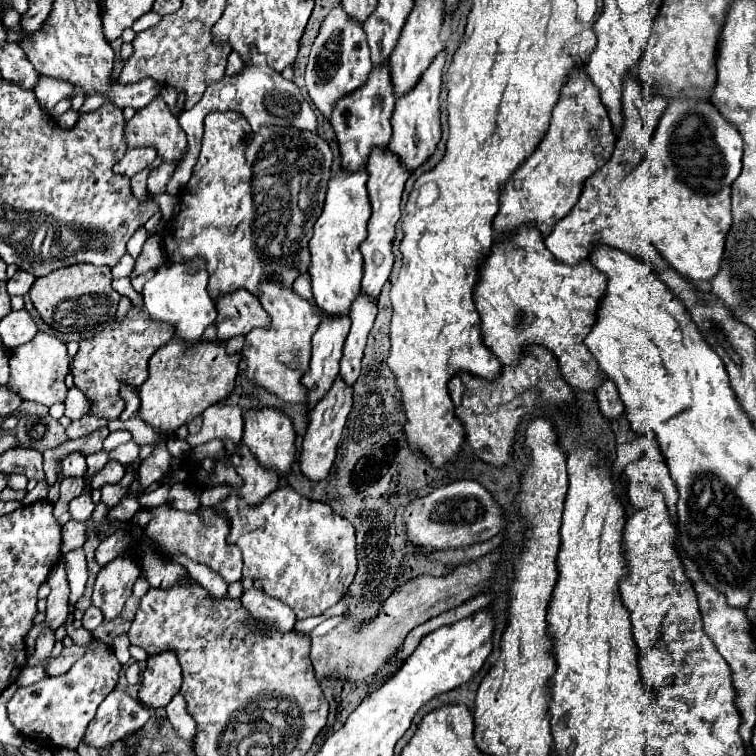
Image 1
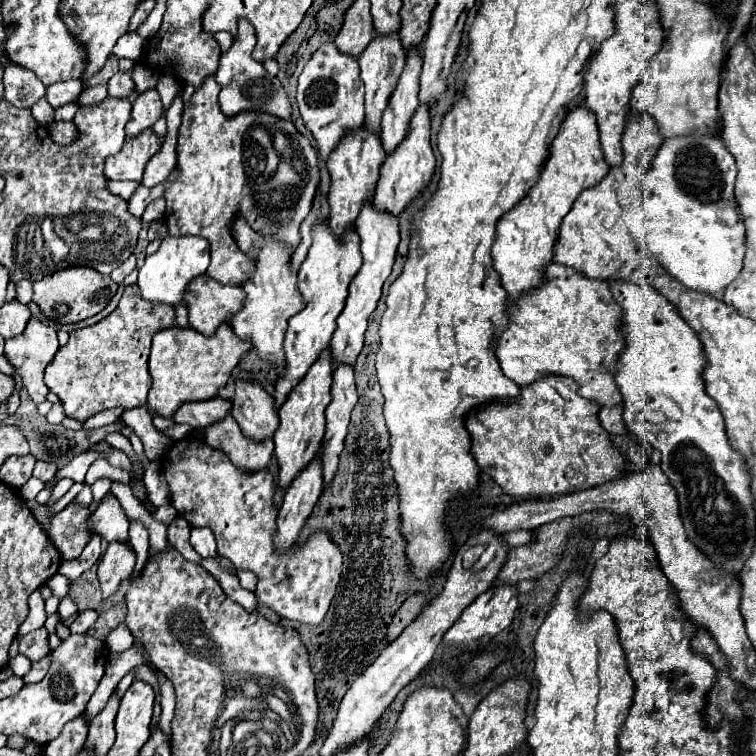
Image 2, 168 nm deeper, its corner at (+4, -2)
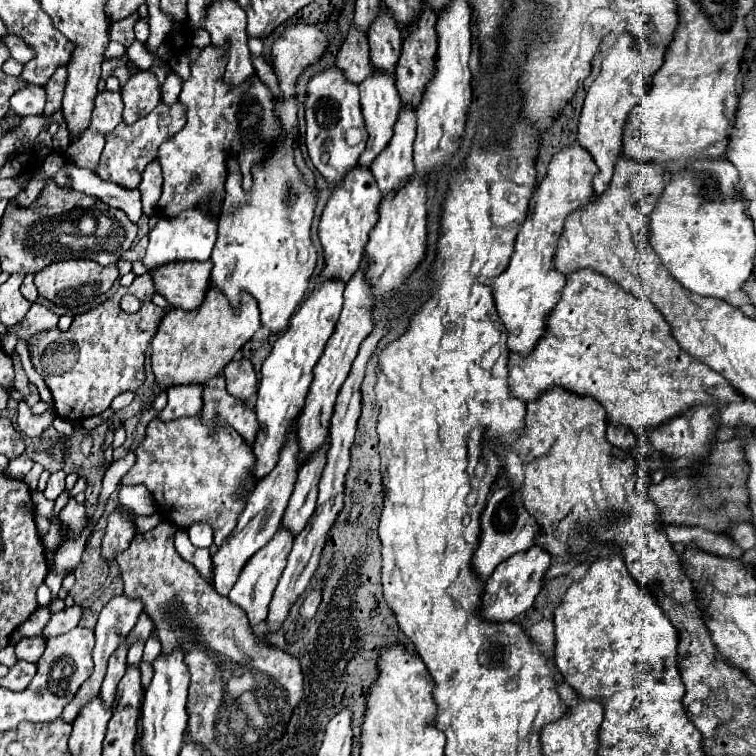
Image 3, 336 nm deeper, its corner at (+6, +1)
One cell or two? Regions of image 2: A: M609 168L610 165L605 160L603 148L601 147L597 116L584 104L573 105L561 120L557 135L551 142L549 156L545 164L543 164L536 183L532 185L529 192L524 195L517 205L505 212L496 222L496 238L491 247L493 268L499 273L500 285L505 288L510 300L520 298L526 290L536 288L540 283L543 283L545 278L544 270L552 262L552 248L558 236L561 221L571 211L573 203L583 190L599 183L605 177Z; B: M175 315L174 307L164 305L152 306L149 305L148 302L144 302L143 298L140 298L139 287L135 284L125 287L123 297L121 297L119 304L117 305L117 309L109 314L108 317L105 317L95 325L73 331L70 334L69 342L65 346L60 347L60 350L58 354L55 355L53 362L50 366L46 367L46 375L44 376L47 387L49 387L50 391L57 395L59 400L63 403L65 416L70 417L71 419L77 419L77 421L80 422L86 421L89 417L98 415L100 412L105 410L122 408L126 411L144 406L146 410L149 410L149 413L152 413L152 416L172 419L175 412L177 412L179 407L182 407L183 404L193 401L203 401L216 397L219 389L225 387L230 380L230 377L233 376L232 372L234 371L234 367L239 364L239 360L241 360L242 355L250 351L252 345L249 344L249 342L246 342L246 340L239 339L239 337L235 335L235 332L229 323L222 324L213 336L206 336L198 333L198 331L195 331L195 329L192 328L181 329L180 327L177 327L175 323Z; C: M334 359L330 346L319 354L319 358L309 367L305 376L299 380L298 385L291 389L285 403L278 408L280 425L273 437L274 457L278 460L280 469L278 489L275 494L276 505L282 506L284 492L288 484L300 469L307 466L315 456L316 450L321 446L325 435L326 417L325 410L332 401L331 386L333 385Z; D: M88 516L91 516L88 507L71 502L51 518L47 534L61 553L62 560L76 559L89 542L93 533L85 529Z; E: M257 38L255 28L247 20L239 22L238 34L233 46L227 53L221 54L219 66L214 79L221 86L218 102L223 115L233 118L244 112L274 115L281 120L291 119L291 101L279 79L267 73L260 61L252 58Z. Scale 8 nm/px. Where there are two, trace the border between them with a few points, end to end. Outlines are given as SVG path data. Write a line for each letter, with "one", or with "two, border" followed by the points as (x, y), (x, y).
A: one
B: two, border (175, 326), (163, 328), (151, 338), (147, 357), (151, 383), (145, 406)
C: one
D: one
E: one

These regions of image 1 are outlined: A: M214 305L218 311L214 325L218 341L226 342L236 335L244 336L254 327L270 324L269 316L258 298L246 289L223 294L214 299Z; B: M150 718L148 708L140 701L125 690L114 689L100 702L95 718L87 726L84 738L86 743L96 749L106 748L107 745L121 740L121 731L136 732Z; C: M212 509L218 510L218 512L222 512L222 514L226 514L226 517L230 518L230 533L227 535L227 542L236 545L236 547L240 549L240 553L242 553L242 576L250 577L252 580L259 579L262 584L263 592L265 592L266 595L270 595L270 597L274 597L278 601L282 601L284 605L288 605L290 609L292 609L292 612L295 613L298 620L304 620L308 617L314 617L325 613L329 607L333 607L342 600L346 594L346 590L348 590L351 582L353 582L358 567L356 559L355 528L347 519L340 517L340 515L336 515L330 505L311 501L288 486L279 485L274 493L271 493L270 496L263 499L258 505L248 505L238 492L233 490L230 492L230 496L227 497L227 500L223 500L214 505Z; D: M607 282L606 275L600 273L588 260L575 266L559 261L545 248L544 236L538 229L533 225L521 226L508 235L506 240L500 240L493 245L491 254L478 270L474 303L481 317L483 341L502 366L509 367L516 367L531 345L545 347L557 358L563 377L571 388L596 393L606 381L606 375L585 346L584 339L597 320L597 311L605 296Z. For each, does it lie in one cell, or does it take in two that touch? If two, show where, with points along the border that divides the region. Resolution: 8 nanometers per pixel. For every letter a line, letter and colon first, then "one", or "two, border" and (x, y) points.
A: one
B: one
C: one
D: one

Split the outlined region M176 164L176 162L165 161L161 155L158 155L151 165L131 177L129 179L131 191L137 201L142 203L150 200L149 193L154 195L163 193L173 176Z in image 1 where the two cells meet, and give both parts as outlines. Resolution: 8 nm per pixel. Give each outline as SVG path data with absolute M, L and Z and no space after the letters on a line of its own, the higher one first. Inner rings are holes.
M158 155L155 158L155 161L151 163L151 165L147 166L143 171L140 171L139 173L137 173L137 175L134 175L129 179L131 181L131 191L134 197L140 203L150 200L148 197L149 193L146 188L147 179L151 171L155 167L159 167L161 163L163 163L163 157L161 157L161 155Z
M163 160L159 167L155 167L151 171L146 183L148 193L156 195L165 191L169 179L173 176L176 164L176 162Z

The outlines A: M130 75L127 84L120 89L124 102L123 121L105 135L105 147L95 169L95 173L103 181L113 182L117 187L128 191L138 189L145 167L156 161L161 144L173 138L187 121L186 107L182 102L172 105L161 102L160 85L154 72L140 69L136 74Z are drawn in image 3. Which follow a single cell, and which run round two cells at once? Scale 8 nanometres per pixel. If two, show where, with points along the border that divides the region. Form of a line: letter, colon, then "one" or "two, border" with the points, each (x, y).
A: two, border (160, 102), (148, 113), (132, 123), (123, 121)

